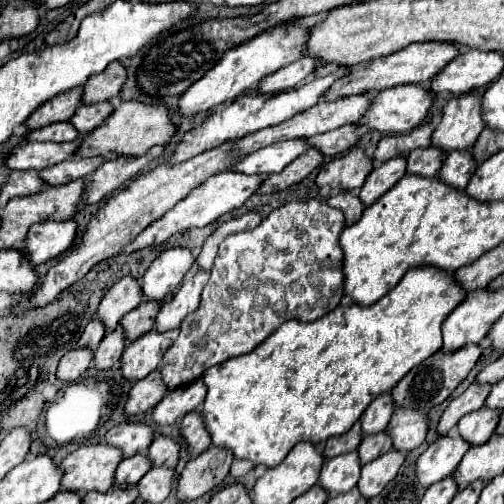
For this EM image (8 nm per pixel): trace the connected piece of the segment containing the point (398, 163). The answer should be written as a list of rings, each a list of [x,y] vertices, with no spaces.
[[[389,159],[387,163],[375,165],[375,169],[365,179],[359,199],[365,207],[373,205],[381,195],[385,195],[401,177],[405,175],[405,159]]]

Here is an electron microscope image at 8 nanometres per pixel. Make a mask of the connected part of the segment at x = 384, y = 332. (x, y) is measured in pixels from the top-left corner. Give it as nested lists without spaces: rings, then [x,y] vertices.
[[[423,267],[423,271],[407,271],[407,275],[401,279],[399,287],[395,287],[395,291],[389,291],[383,299],[379,299],[379,303],[373,303],[371,307],[359,307],[359,305],[343,307],[343,305],[339,305],[335,311],[323,315],[317,321],[311,321],[311,323],[295,323],[295,321],[285,323],[283,327],[279,327],[279,331],[275,331],[271,337],[267,337],[251,353],[233,357],[229,361],[221,363],[221,365],[205,369],[201,379],[203,379],[205,387],[207,387],[207,397],[205,397],[203,407],[201,407],[201,417],[203,417],[203,423],[205,423],[207,431],[209,431],[209,435],[211,435],[213,445],[231,449],[235,459],[249,459],[253,465],[275,467],[301,441],[309,441],[309,443],[321,445],[329,437],[337,437],[337,435],[347,433],[347,429],[351,429],[353,423],[359,421],[361,413],[365,411],[365,407],[375,397],[379,397],[383,393],[389,393],[399,383],[399,379],[403,379],[403,375],[407,375],[415,365],[419,365],[421,361],[425,361],[427,357],[431,357],[435,351],[441,349],[441,343],[443,343],[441,341],[441,323],[449,315],[449,311],[463,301],[463,297],[465,297],[465,293],[455,289],[455,285],[451,283],[451,275],[443,275],[443,271],[431,271],[431,267]]]

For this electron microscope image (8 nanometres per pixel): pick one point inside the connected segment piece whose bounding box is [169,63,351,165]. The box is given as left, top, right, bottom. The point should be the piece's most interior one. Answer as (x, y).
(249, 113)

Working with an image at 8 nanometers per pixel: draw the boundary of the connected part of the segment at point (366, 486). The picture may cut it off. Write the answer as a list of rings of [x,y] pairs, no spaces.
[[[391,449],[389,453],[381,455],[379,459],[363,465],[361,467],[361,479],[357,483],[363,497],[371,499],[371,497],[379,495],[379,491],[383,491],[383,487],[397,475],[403,461],[405,461],[405,455]]]

